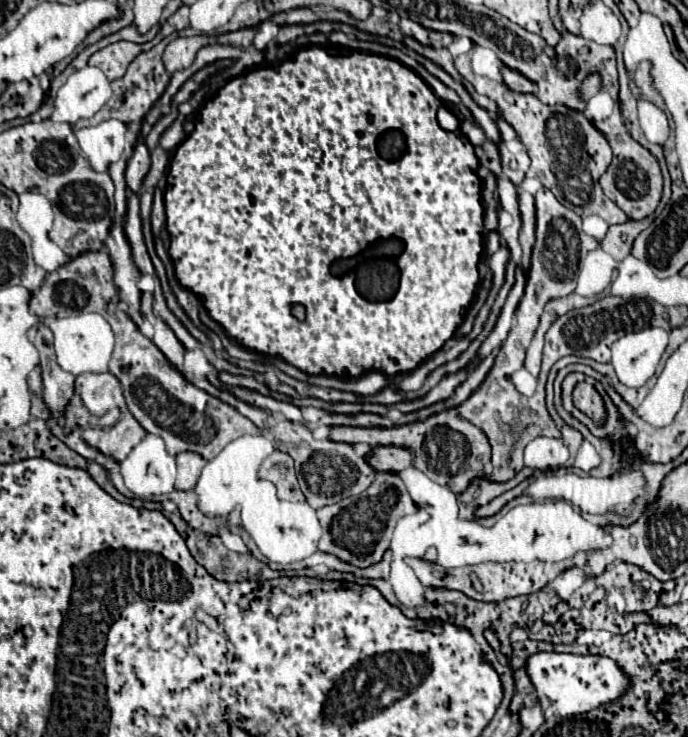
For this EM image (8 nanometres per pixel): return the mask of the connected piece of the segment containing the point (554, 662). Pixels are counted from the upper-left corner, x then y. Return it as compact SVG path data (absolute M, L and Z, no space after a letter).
M539 652L527 660L529 678L541 700L569 700L573 712L585 714L607 702L613 702L629 690L629 676L615 664L615 660L597 654L559 654L559 652Z

